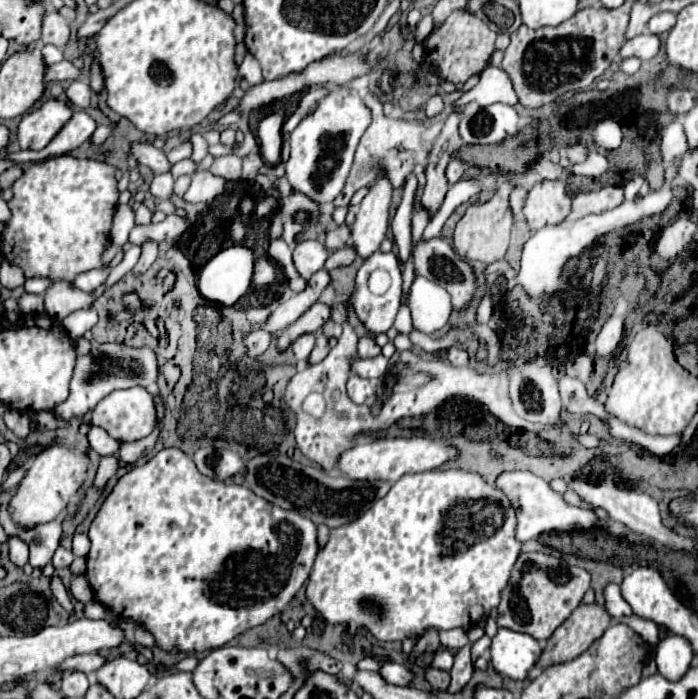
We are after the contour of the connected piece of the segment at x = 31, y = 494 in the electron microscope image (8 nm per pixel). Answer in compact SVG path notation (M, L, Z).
M56 443L49 445L29 462L25 478L19 482L17 492L9 500L9 516L23 530L55 520L67 508L71 496L81 488L85 472L87 456L77 456L69 448L57 446Z

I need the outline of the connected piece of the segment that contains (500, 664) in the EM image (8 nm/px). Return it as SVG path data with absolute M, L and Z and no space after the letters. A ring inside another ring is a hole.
M499 628L491 644L491 664L493 668L511 680L525 680L531 668L537 664L543 648L527 634Z

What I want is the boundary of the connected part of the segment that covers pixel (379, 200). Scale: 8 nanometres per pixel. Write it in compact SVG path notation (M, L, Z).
M381 176L375 184L371 184L371 190L363 198L355 222L351 226L351 240L359 258L365 260L379 250L389 226L389 204L391 182Z

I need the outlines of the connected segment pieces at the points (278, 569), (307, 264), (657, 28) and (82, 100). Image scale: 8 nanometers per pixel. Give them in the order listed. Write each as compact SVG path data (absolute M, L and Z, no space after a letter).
M165 448L157 452L147 464L135 466L115 484L113 492L107 496L99 514L91 522L89 540L91 540L91 550L87 554L87 578L93 588L95 598L99 598L99 602L105 604L117 618L131 618L139 622L145 630L149 630L155 636L157 646L167 652L173 652L173 650L175 652L201 652L201 650L213 650L213 648L225 646L229 640L243 634L245 630L255 628L267 622L269 618L273 618L275 614L279 614L291 602L291 598L299 592L299 588L305 584L311 572L315 554L319 550L317 526L309 518L299 516L299 512L295 510L283 510L255 496L247 486L239 486L239 484L227 486L225 482L217 482L217 480L203 476L195 468L193 460L179 448Z
M305 240L305 242L299 242L293 250L293 264L295 264L295 270L305 278L309 280L315 272L319 272L327 260L329 252L325 250L325 246L317 240Z
M659 12L649 20L649 32L653 34L663 34L669 32L675 24L675 14L673 12Z
M75 80L69 88L67 88L67 98L77 106L77 108L87 108L89 106L89 100L91 100L91 88L81 82L81 80Z

